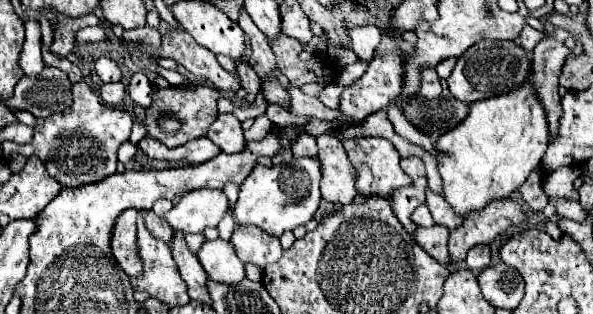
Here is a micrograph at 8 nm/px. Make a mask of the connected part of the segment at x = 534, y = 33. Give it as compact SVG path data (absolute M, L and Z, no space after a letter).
M526 24L524 30L522 30L522 34L520 34L520 44L522 44L528 52L532 52L534 46L536 46L540 40L542 40L542 32L538 32L538 30L534 30L534 28L530 28L530 26Z

